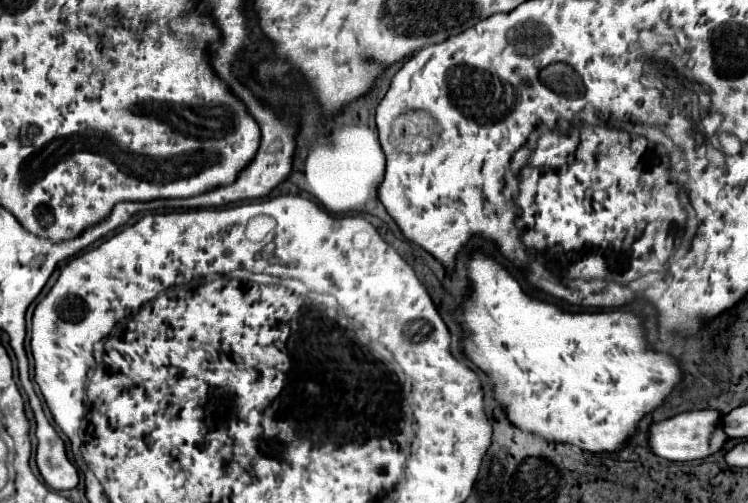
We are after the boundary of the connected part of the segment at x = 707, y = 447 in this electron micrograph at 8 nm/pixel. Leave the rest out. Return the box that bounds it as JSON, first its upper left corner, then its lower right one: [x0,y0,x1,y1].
[650,409,728,461]

